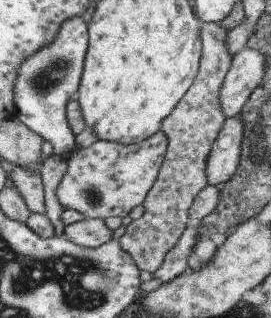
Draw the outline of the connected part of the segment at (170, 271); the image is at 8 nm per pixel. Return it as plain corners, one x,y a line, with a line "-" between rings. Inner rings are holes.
200,225
197,229
189,228
186,229
186,232
182,235
182,238
179,240
179,243
173,247
169,254
166,255
165,262
162,263
162,266
153,274
154,278
157,278
160,283
166,284
169,283
173,278
179,277
185,270
189,269
188,259
194,250
194,245
198,240
198,229
202,228

